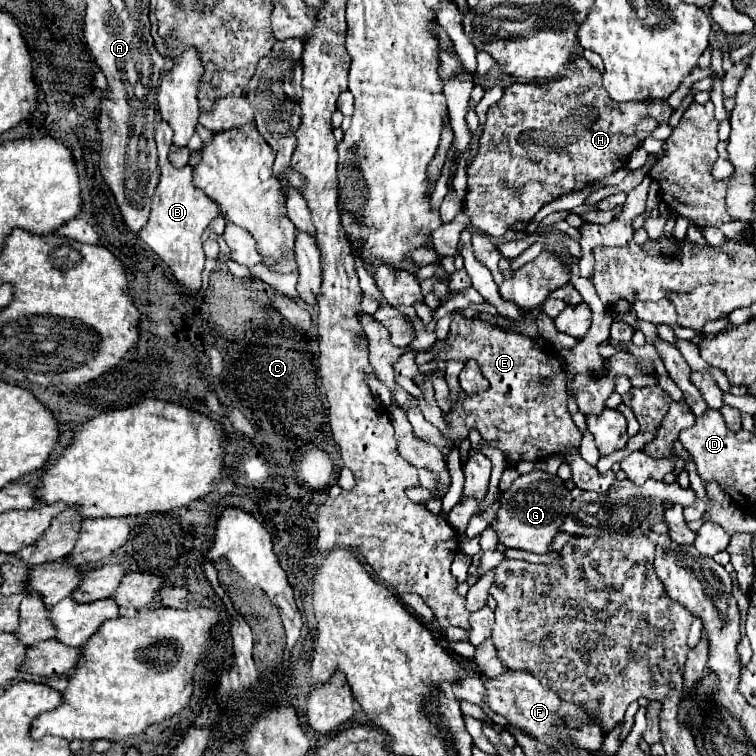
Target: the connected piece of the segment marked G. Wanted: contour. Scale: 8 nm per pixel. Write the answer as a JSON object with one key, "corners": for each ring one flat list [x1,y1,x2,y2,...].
{"corners":[[534,470,522,474,502,496,502,508,492,522,496,528,500,544,506,548,520,548,534,554,548,554,552,550,552,540,560,534,560,516,570,514,572,494,566,488,566,482,558,474]]}

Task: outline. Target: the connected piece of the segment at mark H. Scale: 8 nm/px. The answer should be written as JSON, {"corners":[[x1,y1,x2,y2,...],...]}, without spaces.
{"corners":[[576,56,566,66,562,78,550,82,512,84,506,88,504,98,488,108,478,152,468,166,468,188,462,210,470,216,472,226,490,238,518,232,512,226,532,220,544,204,566,192,582,190,594,180,626,166,632,150,648,138,656,126,658,122,646,114,644,102,634,104,610,100,602,86,600,72,592,68,584,56]]}

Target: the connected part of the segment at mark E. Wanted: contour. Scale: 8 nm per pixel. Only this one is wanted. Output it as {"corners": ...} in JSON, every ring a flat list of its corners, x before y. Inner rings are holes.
{"corners":[[456,316,452,320,450,326,450,336,448,336,448,344,450,348,438,354,438,360,476,360,482,368,484,378,490,382,490,390,480,392,480,394,468,394,464,398,456,398,450,394,452,400,452,414,446,416,446,420,450,422,452,430,450,434,446,434,446,438,450,442,454,442,456,438,466,438,470,428,476,428,484,440,498,440,498,448,504,452,506,460,516,466,522,460,540,460,544,456,552,456,558,450,564,448,572,448,578,446,582,440,580,430,576,428,576,424,572,422,572,416,566,408,568,400,566,400,566,373,558,356,552,348,534,348,532,340,524,334,516,334,516,332,500,332,500,328,482,322,482,320,468,320,462,316],[542,376,550,376,550,380,554,380,554,384,550,384,550,388,546,388,546,392,538,392,538,380,542,380]]}

